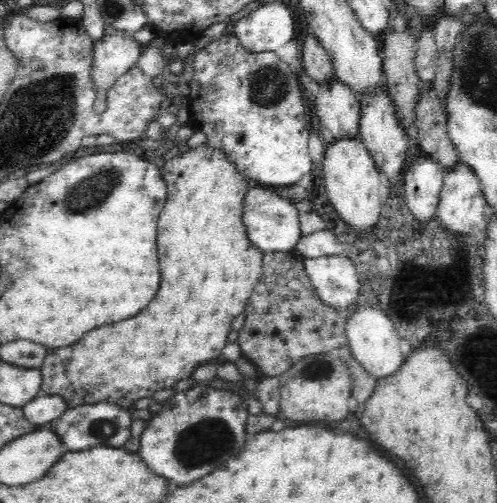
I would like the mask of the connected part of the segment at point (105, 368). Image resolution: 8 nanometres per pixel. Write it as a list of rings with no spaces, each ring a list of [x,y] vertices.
[[[202,143],[173,156],[160,171],[167,188],[157,224],[161,288],[155,300],[137,316],[121,320],[119,324],[101,326],[73,346],[49,350],[39,368],[43,376],[40,394],[61,395],[69,409],[79,404],[100,402],[111,402],[127,409],[135,400],[151,397],[153,392],[187,378],[197,362],[214,361],[222,354],[234,318],[244,312],[245,302],[262,275],[263,253],[250,242],[242,222],[242,204],[253,183],[234,168],[228,156],[219,148],[210,148]]]

